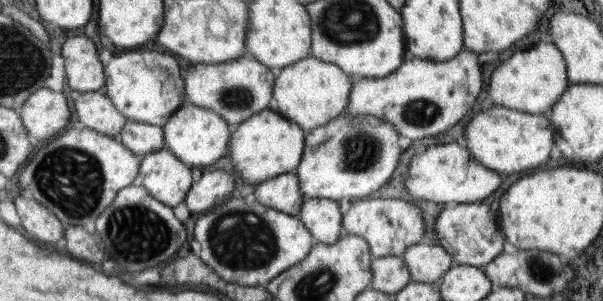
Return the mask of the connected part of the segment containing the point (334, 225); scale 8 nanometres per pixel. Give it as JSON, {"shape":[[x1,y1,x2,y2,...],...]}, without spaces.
{"shape":[[305,199,298,217,307,226,312,237,318,239,319,243,332,245,338,241,342,225,340,225,340,211,338,211,336,200]]}

